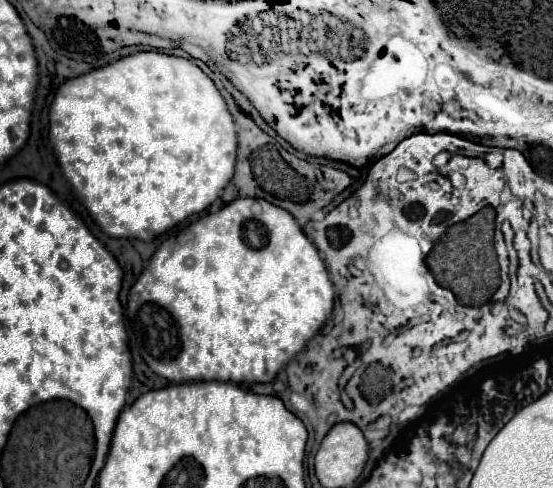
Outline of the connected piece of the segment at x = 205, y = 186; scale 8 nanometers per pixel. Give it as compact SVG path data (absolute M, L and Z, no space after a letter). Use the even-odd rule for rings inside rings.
M137 52L113 64L107 64L103 68L97 68L89 74L67 80L57 90L51 110L49 110L49 138L55 146L55 154L57 154L57 160L65 178L73 186L79 200L85 204L91 218L101 226L101 230L113 238L137 238L143 242L151 242L155 236L187 220L191 214L199 214L205 208L209 208L219 198L219 192L227 186L227 182L233 176L235 152L237 152L237 126L233 124L233 118L229 116L229 110L225 108L225 100L221 98L213 80L193 62L185 58L177 58L177 56L159 54L159 52Z

